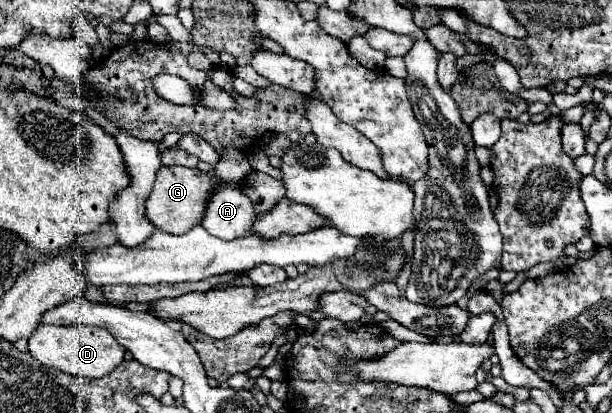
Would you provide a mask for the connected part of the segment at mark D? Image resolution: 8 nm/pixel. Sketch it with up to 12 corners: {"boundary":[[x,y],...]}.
{"boundary":[[40,325],[28,351],[42,365],[104,377],[126,349],[92,325]]}

